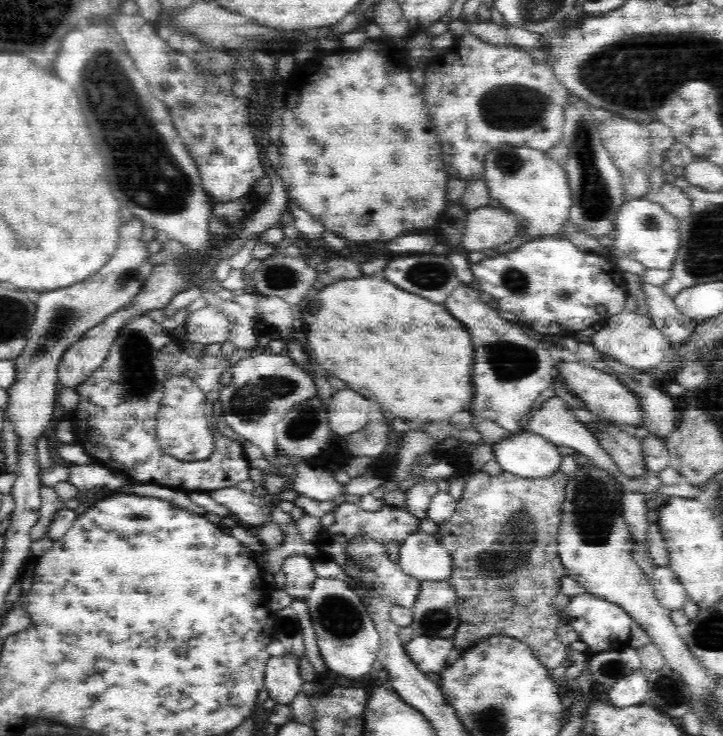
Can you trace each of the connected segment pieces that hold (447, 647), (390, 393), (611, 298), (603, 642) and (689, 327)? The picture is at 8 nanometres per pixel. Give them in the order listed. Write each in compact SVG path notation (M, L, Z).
M416 635L405 644L406 652L416 666L425 673L439 674L453 655L453 637L430 638Z
M362 276L362 278L352 278L352 280L340 280L340 282L332 282L328 284L326 288L320 290L318 294L318 304L316 304L318 310L308 310L304 314L300 314L304 318L304 322L308 324L306 326L306 337L308 340L304 343L309 348L309 354L316 359L316 363L322 366L326 372L331 376L336 376L340 380L344 380L352 390L358 390L360 394L364 394L366 398L376 398L380 404L382 404L382 410L384 412L390 412L394 418L408 418L408 420L414 420L414 416L426 416L426 421L436 421L440 418L448 418L460 412L460 410L470 410L470 404L472 399L472 386L470 366L474 364L474 350L470 348L471 338L470 333L463 328L463 325L458 319L454 320L454 316L450 316L448 308L442 306L442 304L436 304L436 302L430 302L418 294L410 294L402 288L398 288L396 284L388 282L388 280L378 280L378 278L372 278L372 276Z
M540 236L530 242L524 242L520 248L508 254L500 254L496 258L487 258L477 263L470 263L473 280L478 280L480 292L486 299L492 299L498 304L499 311L515 319L544 336L572 336L592 327L602 317L598 314L598 306L604 306L610 316L625 310L628 292L622 288L622 271L604 253L586 254L578 250L572 242L562 236Z
M586 592L573 596L563 611L563 617L566 624L576 630L577 640L582 640L587 644L588 651L592 650L594 653L619 651L629 646L633 618L625 608L622 608L622 605L606 600L605 597Z
M643 281L642 291L646 295L648 316L669 339L671 346L679 347L688 341L698 322L684 315L662 287Z

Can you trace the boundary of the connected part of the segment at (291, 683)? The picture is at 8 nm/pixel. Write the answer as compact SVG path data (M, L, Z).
M288 654L271 656L266 661L263 685L276 704L290 705L304 682L300 677L300 658Z

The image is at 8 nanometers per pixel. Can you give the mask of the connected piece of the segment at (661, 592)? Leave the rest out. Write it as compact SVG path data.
M657 565L650 582L655 592L655 598L670 611L682 609L690 599L684 585L669 568L669 565Z

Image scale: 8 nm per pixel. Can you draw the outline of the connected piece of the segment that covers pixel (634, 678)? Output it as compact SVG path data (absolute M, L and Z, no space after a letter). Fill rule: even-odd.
M639 669L611 684L608 704L614 708L639 705L646 700L646 672Z

